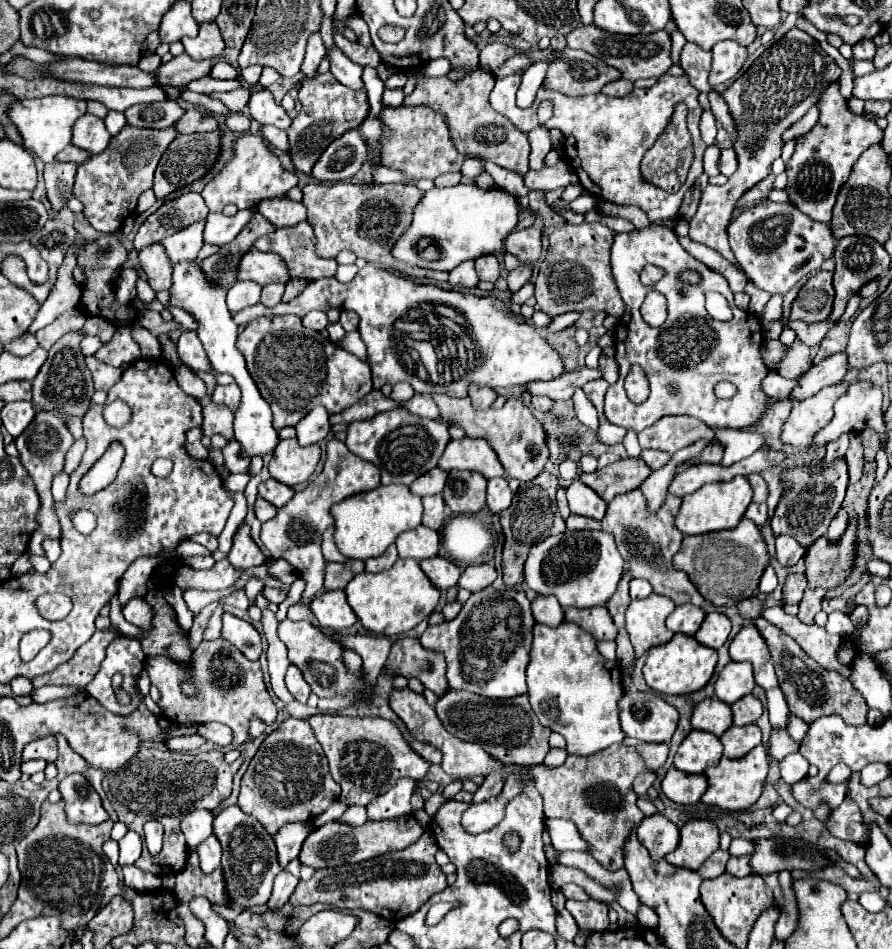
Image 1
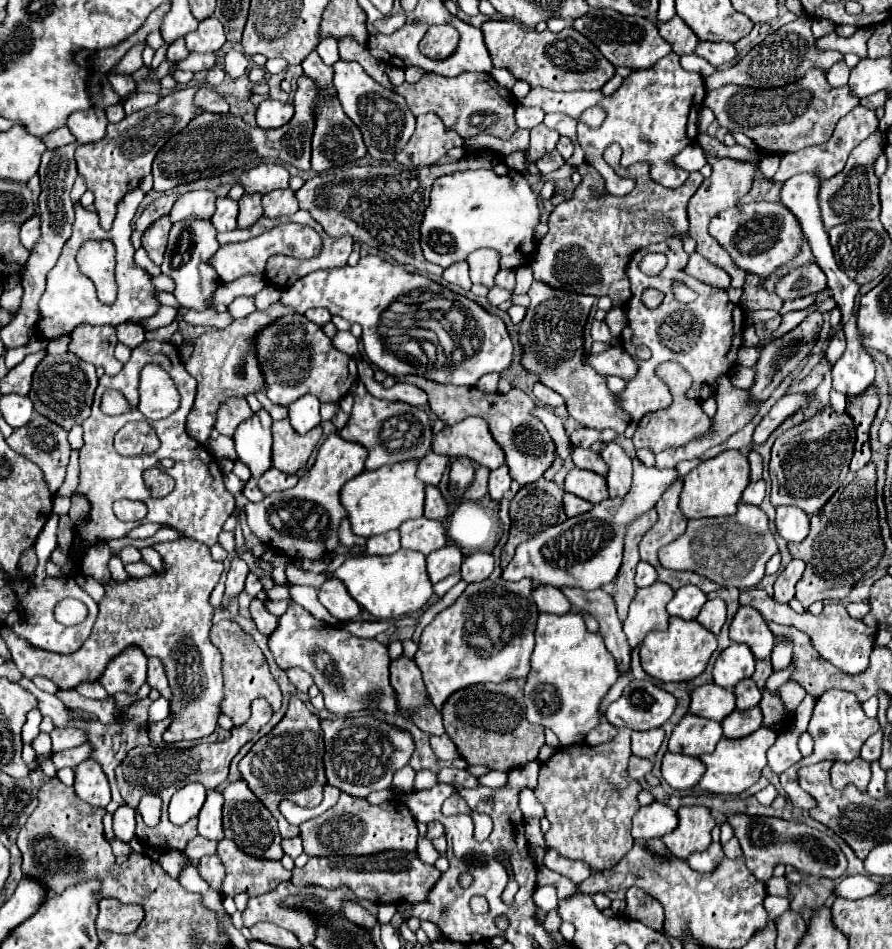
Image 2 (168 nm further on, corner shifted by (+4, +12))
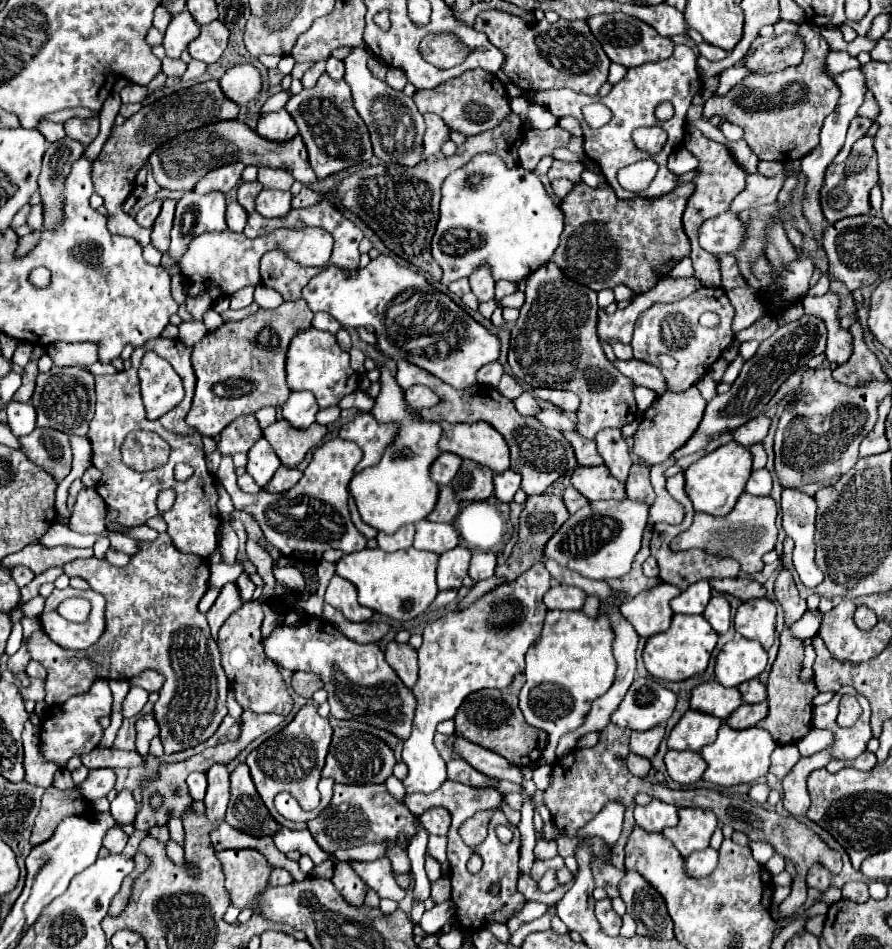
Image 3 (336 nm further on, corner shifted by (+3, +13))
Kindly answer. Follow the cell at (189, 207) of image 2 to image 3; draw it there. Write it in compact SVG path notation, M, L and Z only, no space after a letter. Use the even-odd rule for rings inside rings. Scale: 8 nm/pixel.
M232 164L232 166L222 166L220 170L212 170L212 174L206 174L194 188L198 194L208 194L208 192L222 192L228 194L240 180L244 166Z

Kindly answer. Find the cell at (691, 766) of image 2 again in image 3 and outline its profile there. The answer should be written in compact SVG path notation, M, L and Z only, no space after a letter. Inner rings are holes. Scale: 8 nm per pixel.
M668 750L664 756L664 764L666 764L670 778L682 786L696 784L706 770L706 762L702 760L698 752Z

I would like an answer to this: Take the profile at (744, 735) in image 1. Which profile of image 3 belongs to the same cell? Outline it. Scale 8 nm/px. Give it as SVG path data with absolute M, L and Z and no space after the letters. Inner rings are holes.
M766 702L760 704L742 704L740 708L736 708L732 712L732 716L728 716L726 724L734 730L744 730L744 728L752 728L756 726L768 712Z

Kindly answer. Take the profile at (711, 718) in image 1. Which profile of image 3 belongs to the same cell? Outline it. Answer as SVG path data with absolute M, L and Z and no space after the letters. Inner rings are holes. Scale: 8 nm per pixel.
M704 682L692 690L690 708L718 718L728 718L742 704L736 688L724 688L720 682Z

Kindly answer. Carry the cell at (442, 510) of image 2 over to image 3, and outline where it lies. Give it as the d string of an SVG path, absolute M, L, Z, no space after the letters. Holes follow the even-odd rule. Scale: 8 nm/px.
M440 486L438 502L436 502L432 514L428 514L426 518L432 522L454 522L458 512L460 512L460 504L454 496L454 490L450 486Z

